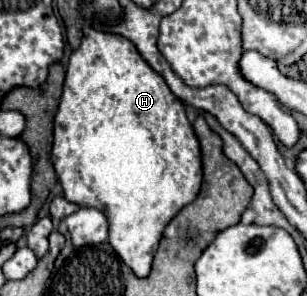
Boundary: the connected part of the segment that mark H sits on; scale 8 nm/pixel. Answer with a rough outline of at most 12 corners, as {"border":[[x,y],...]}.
{"border":[[83,29],[51,161],[147,277],[203,181],[185,105]]}

